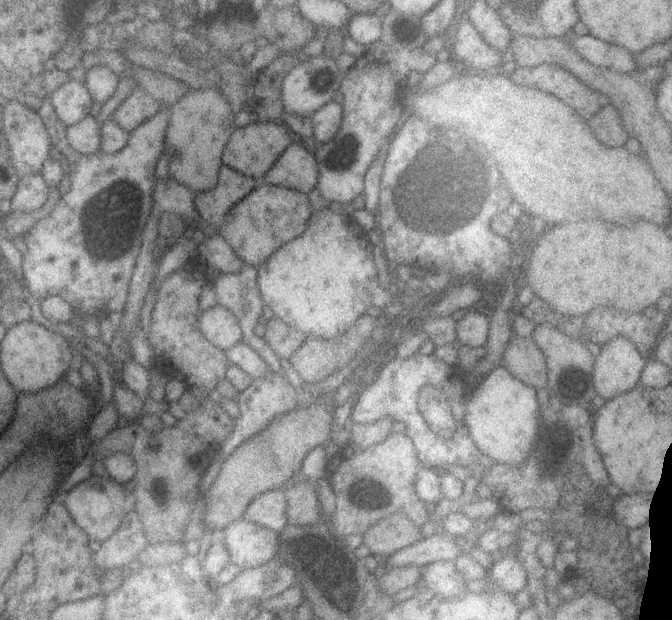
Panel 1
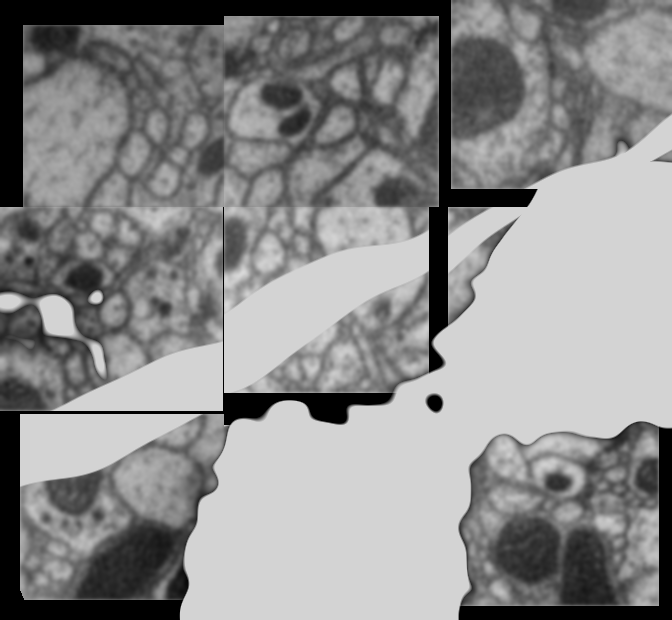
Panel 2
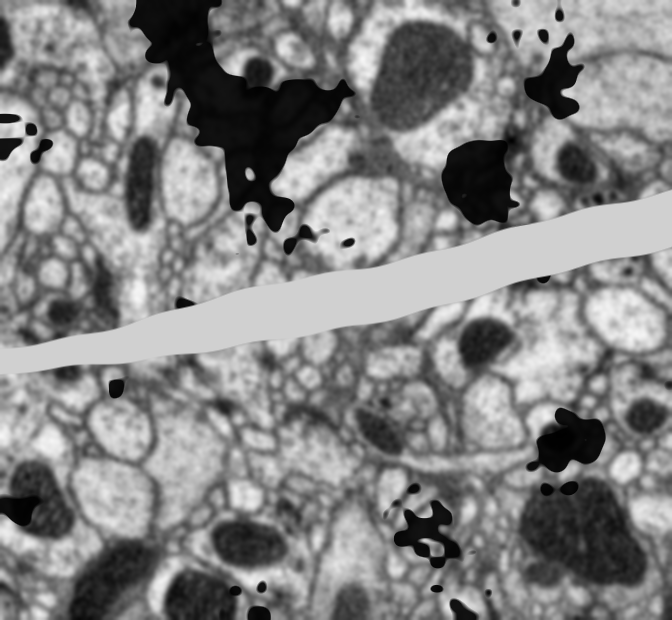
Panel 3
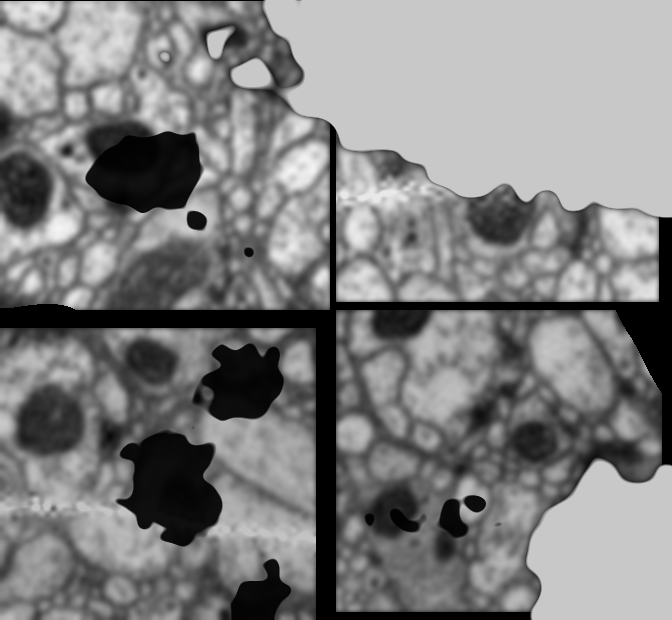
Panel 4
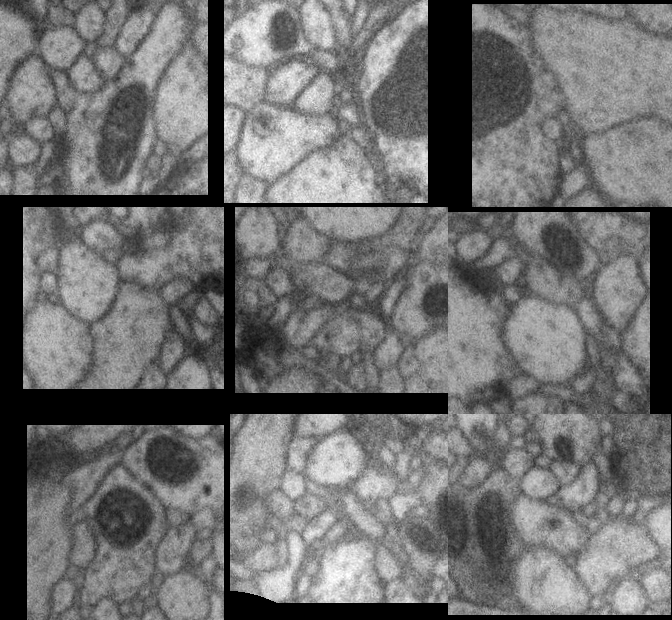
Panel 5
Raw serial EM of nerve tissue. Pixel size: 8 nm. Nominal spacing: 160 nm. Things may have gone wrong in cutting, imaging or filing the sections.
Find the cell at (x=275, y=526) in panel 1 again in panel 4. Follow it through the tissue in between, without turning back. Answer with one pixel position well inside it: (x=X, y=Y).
(x=243, y=103)

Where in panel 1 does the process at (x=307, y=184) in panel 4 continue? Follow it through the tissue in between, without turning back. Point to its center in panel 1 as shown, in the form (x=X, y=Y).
(x=248, y=545)

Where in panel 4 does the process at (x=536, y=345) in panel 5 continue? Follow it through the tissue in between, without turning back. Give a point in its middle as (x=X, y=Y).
(x=568, y=358)

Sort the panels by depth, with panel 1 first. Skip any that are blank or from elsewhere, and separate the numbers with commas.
1, 5, 3, 2, 4

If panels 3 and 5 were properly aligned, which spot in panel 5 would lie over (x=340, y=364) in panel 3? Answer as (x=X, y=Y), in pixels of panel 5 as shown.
(x=308, y=273)

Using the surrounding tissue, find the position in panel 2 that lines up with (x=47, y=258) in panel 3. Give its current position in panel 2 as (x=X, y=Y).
(x=73, y=227)

